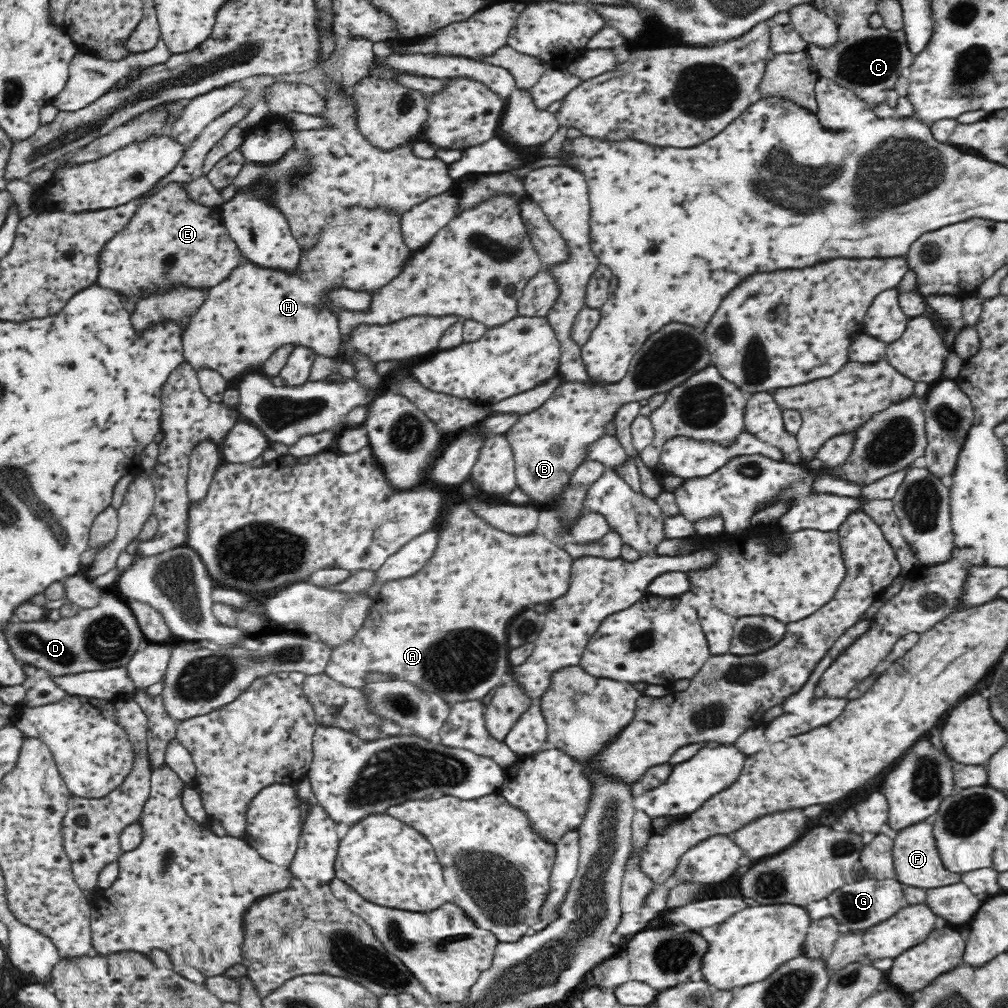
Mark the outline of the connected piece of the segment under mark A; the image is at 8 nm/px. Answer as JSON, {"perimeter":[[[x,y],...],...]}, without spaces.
{"perimeter":[[[459,503],[456,506],[450,506],[444,516],[438,518],[438,523],[434,527],[437,531],[435,538],[435,547],[432,556],[425,562],[424,567],[411,578],[400,579],[399,581],[388,582],[382,586],[381,591],[374,599],[375,611],[370,613],[362,623],[360,630],[356,632],[352,640],[345,641],[344,644],[332,648],[330,658],[325,666],[325,674],[332,680],[348,688],[363,689],[367,684],[367,677],[372,675],[383,675],[387,680],[399,680],[409,683],[424,692],[434,692],[438,696],[447,700],[448,704],[462,702],[464,700],[479,700],[484,696],[492,694],[494,689],[504,684],[513,676],[512,666],[509,664],[507,654],[508,647],[507,624],[516,618],[517,614],[538,604],[549,604],[552,600],[564,596],[568,591],[570,572],[572,572],[573,558],[563,548],[556,547],[544,535],[524,533],[517,535],[498,530],[495,526],[488,524],[483,518],[476,516],[468,508],[467,503]]]}

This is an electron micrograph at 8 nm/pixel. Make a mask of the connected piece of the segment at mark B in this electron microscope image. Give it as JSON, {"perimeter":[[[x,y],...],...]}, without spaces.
{"perimeter":[[[668,323],[652,333],[632,357],[629,370],[615,383],[604,387],[590,388],[578,382],[560,381],[552,394],[540,405],[540,408],[519,416],[505,432],[505,439],[510,447],[515,462],[515,475],[518,488],[530,496],[530,504],[540,507],[557,499],[570,473],[584,462],[585,448],[603,434],[603,426],[614,418],[618,406],[625,402],[649,399],[653,394],[667,393],[671,388],[683,383],[692,373],[700,372],[710,363],[710,353],[705,345],[703,332],[688,324]]]}

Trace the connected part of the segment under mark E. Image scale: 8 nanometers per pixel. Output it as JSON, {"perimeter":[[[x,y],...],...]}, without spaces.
{"perimeter":[[[168,184],[167,187],[144,200],[138,212],[121,232],[112,237],[97,254],[96,284],[136,296],[144,289],[168,289],[169,285],[184,284],[196,288],[213,287],[240,265],[240,252],[225,232],[219,206],[202,206],[192,202],[185,194],[185,184]]]}

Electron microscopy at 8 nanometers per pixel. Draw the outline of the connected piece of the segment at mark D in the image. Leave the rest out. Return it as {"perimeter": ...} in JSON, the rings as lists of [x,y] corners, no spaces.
{"perimeter":[[[105,590],[92,608],[80,608],[74,616],[61,617],[60,620],[50,620],[47,617],[35,621],[8,620],[1,628],[6,645],[10,648],[15,660],[22,664],[30,664],[39,668],[40,674],[48,676],[79,675],[82,672],[92,672],[123,667],[129,658],[138,651],[142,632],[137,618],[114,590]]]}

